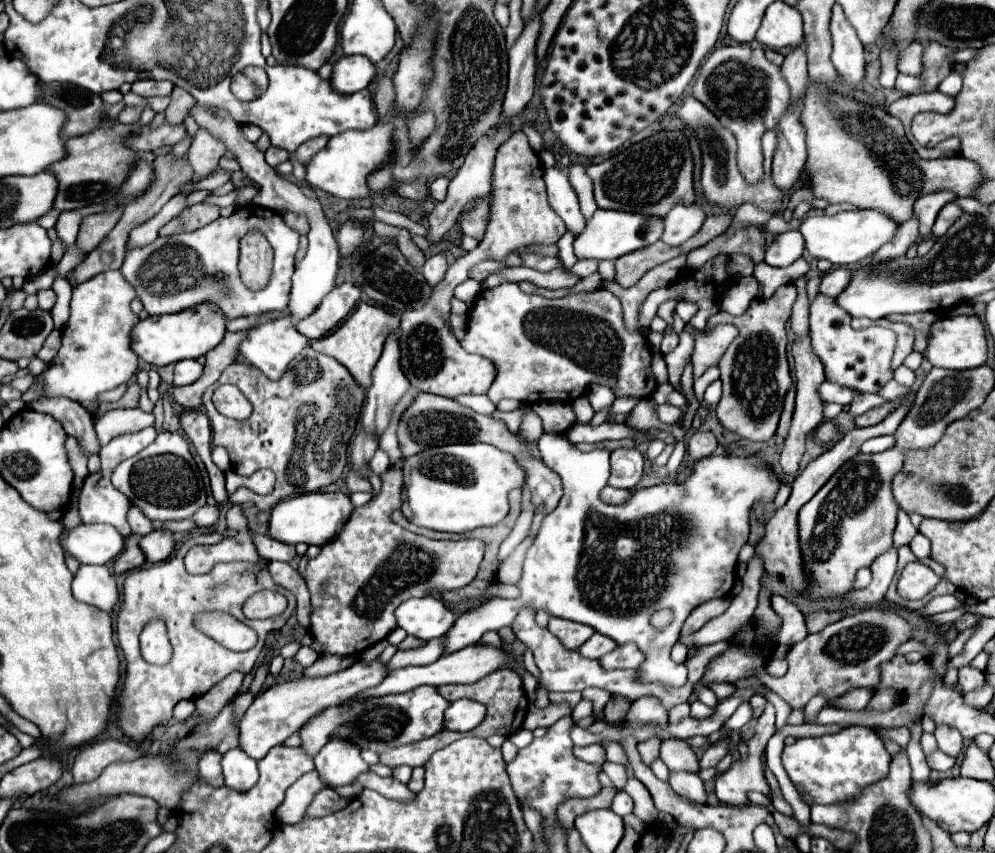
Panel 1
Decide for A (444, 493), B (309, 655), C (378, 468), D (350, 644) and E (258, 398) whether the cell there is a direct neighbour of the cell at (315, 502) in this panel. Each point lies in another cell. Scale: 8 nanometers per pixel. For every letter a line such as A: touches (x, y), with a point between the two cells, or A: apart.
A: apart
B: apart
C: apart
D: touches (340, 529)
E: touches (294, 496)

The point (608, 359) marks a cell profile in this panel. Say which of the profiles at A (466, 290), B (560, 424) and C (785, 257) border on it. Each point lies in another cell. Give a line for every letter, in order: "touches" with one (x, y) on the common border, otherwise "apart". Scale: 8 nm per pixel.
A: touches (476, 294)
B: touches (551, 400)
C: apart

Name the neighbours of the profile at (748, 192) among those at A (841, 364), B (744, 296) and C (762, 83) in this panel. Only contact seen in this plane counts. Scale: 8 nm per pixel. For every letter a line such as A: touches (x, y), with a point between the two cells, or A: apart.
A: apart
B: apart
C: touches (735, 139)

